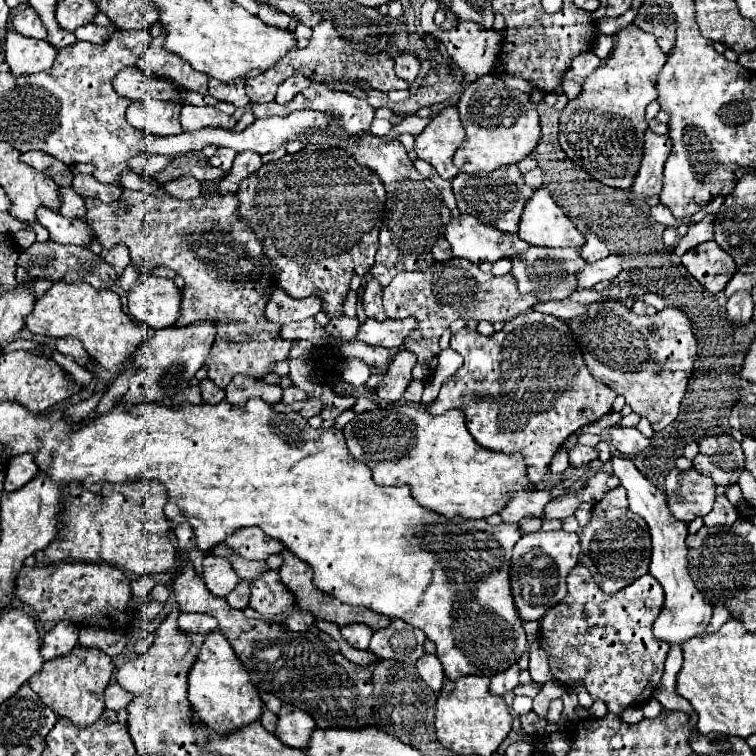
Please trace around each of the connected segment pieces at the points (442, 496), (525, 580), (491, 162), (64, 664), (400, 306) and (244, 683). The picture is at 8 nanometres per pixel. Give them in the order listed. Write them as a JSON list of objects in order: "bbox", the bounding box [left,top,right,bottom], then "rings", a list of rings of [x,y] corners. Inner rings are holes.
[{"bbox":[343,405,535,519],"rings":[[[389,405],[385,409],[373,409],[355,415],[355,419],[343,429],[349,453],[361,463],[369,465],[373,479],[379,485],[409,485],[413,499],[445,517],[465,515],[469,519],[487,519],[501,513],[517,491],[535,491],[535,485],[527,479],[527,465],[521,453],[505,455],[493,453],[473,441],[465,427],[465,415],[461,409],[451,409],[443,415],[431,415],[425,409],[411,405]]]},{"bbox":[511,531,579,623],"rings":[[[537,531],[523,535],[515,549],[511,559],[511,595],[515,601],[515,609],[519,613],[519,619],[523,623],[527,621],[541,621],[543,615],[557,603],[561,603],[567,595],[567,575],[571,569],[579,563],[579,535],[577,533],[565,533],[559,531]]]},{"bbox":[455,75,541,173],"rings":[[[483,75],[467,87],[457,105],[461,123],[465,127],[465,141],[455,153],[455,165],[461,173],[489,173],[503,165],[513,165],[535,151],[541,139],[537,105],[531,101],[529,93],[521,93],[505,85],[503,79],[493,75]]]},{"bbox":[29,645,113,727],"rings":[[[77,645],[69,655],[57,657],[55,661],[45,661],[41,671],[29,679],[31,689],[41,697],[41,701],[51,707],[59,717],[69,719],[77,727],[89,727],[99,721],[105,703],[103,691],[113,675],[113,659],[99,649],[87,649]]]},{"bbox":[383,257,537,381],"rings":[[[453,257],[443,263],[435,263],[427,271],[399,273],[383,293],[383,307],[387,317],[405,319],[413,317],[417,327],[403,339],[403,347],[417,355],[417,365],[413,367],[413,381],[429,381],[435,375],[437,355],[439,355],[439,337],[449,327],[451,321],[489,321],[505,323],[515,319],[519,313],[529,311],[537,303],[535,293],[521,295],[513,273],[495,277],[493,273],[483,273],[475,263],[467,259]]]},{"bbox":[189,631,263,737],"rings":[[[219,631],[209,633],[205,637],[199,659],[191,667],[189,703],[197,711],[201,721],[207,723],[211,731],[215,729],[215,733],[221,737],[235,733],[253,721],[259,721],[263,713],[263,701],[259,697],[259,691],[251,683],[249,673],[245,671],[243,663],[237,659],[229,641]]]}]

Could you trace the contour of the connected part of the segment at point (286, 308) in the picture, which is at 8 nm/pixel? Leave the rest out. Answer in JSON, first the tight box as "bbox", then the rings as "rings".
{"bbox":[265,289,323,325],"rings":[[[273,289],[265,309],[265,317],[269,321],[285,325],[291,321],[303,321],[307,317],[315,317],[321,309],[323,309],[323,301],[317,295],[305,299],[293,299],[283,289]]]}

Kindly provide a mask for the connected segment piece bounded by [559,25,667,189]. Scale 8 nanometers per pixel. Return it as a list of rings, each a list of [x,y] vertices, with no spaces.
[[[637,25],[623,27],[621,31],[615,33],[613,39],[615,41],[613,41],[611,55],[595,69],[595,73],[591,73],[583,81],[581,95],[577,99],[571,99],[561,111],[559,145],[575,165],[579,165],[599,183],[613,189],[631,189],[643,157],[643,135],[647,131],[645,109],[651,101],[659,97],[655,85],[657,85],[659,71],[667,61],[667,55],[659,49],[655,37],[651,37],[649,33],[643,33]]]

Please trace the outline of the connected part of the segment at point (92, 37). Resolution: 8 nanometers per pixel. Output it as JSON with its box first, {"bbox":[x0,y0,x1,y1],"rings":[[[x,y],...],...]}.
{"bbox":[75,23,109,45],"rings":[[[95,23],[83,27],[83,29],[77,29],[75,31],[75,37],[77,41],[89,41],[89,43],[95,43],[95,45],[103,45],[109,41],[109,31],[105,27],[99,27]]]}

